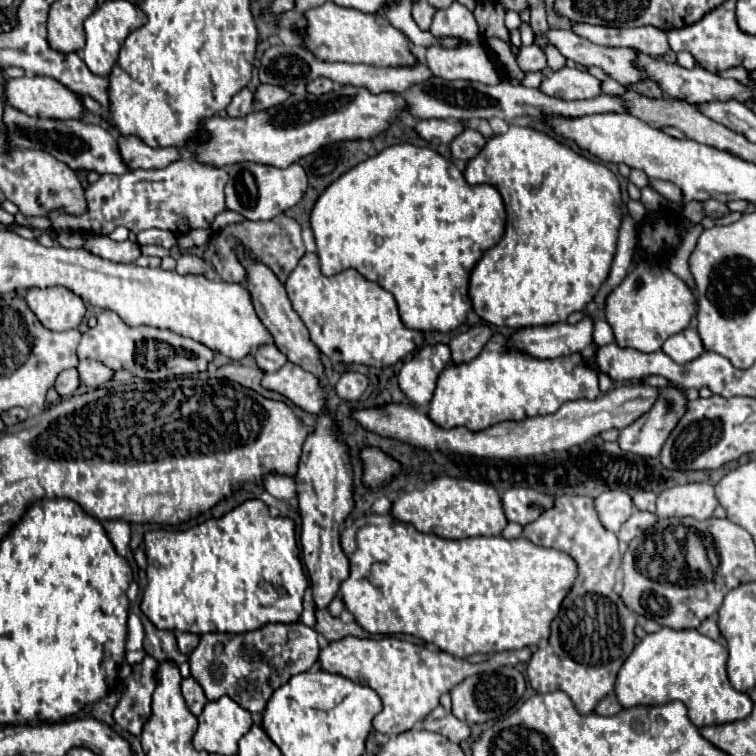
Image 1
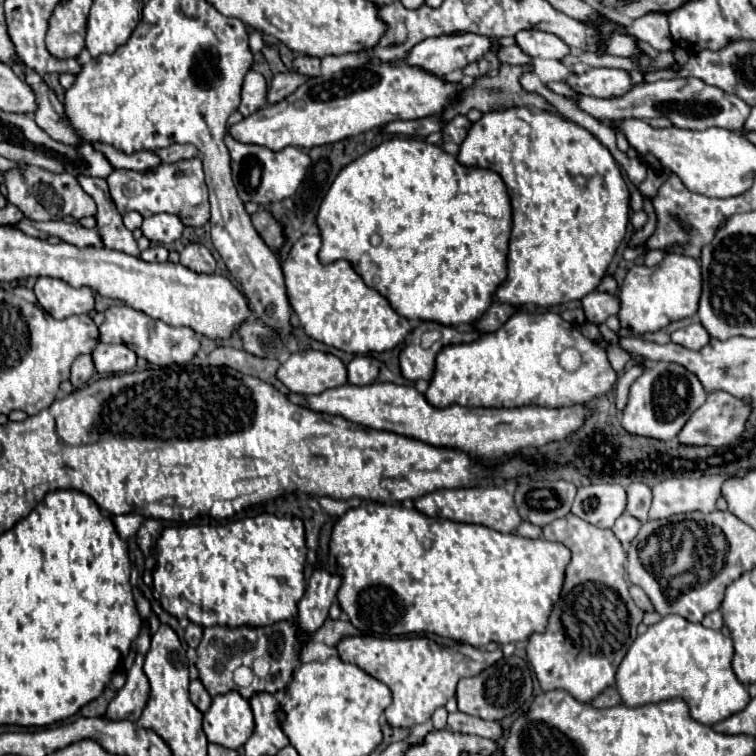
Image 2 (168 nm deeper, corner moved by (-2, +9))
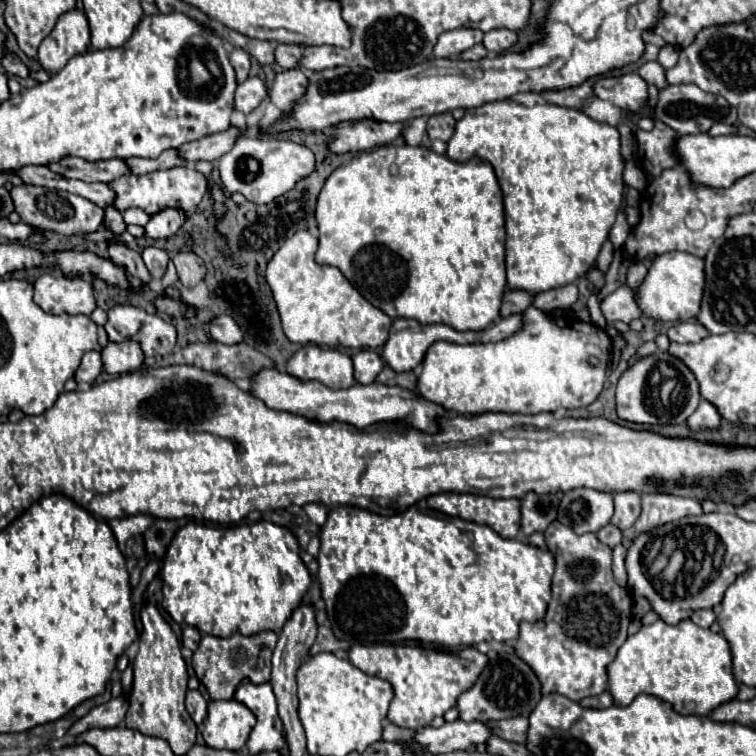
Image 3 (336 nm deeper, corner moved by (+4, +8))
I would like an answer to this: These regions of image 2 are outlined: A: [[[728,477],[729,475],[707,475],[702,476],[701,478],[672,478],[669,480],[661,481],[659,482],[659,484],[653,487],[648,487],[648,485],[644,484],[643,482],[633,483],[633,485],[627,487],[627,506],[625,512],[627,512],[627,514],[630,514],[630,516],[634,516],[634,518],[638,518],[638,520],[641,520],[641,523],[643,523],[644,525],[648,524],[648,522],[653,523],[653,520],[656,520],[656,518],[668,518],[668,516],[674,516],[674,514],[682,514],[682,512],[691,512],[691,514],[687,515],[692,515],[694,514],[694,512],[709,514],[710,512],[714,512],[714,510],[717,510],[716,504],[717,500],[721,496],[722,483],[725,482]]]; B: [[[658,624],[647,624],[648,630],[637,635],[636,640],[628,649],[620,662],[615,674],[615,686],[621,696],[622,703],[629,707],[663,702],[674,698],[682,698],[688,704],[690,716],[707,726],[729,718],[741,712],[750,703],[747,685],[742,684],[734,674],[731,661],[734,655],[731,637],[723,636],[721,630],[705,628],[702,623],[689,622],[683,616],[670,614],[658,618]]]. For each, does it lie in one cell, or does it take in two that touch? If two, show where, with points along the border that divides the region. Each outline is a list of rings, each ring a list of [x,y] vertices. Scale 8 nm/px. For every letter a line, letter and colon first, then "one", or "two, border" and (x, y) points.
A: two, border (651, 487), (652, 499), (648, 509), (649, 521)
B: one

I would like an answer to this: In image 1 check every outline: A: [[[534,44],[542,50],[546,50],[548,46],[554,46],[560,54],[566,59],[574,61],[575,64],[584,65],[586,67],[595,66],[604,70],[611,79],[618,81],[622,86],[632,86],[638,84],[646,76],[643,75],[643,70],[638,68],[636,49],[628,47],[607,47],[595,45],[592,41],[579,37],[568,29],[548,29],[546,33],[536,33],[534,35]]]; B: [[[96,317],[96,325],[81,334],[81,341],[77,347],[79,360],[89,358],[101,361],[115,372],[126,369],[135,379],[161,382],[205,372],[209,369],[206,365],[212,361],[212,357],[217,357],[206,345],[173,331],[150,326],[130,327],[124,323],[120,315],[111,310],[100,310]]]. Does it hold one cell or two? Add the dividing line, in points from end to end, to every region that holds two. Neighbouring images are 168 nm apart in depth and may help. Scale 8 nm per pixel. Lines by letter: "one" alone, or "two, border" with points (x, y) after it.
A: one
B: one

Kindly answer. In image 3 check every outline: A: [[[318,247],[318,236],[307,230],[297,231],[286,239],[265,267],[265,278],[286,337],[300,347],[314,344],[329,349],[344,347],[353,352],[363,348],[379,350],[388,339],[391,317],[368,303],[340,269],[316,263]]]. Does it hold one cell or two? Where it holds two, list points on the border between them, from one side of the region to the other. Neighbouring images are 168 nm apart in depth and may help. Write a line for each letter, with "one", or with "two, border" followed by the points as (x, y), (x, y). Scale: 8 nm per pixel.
A: one

